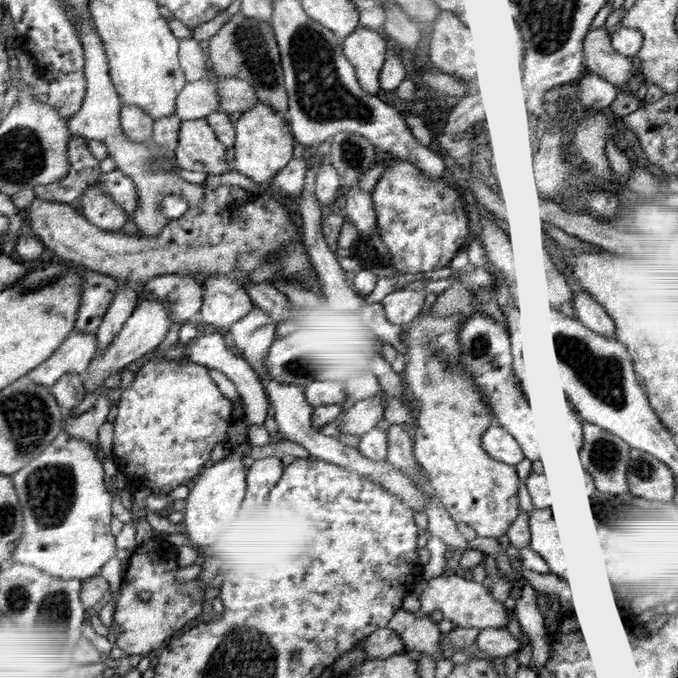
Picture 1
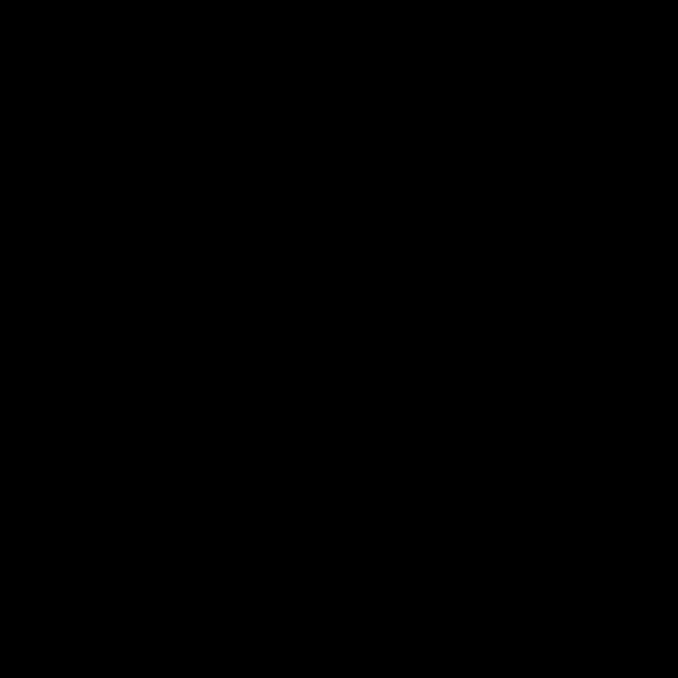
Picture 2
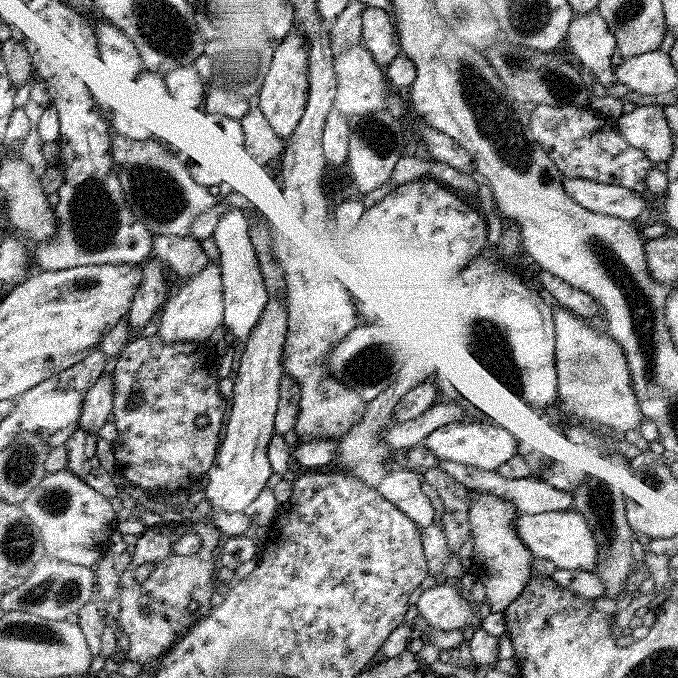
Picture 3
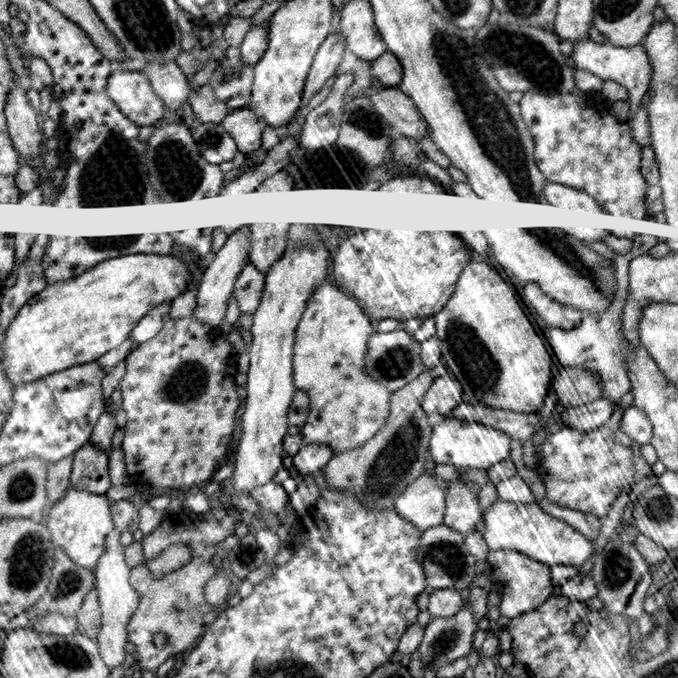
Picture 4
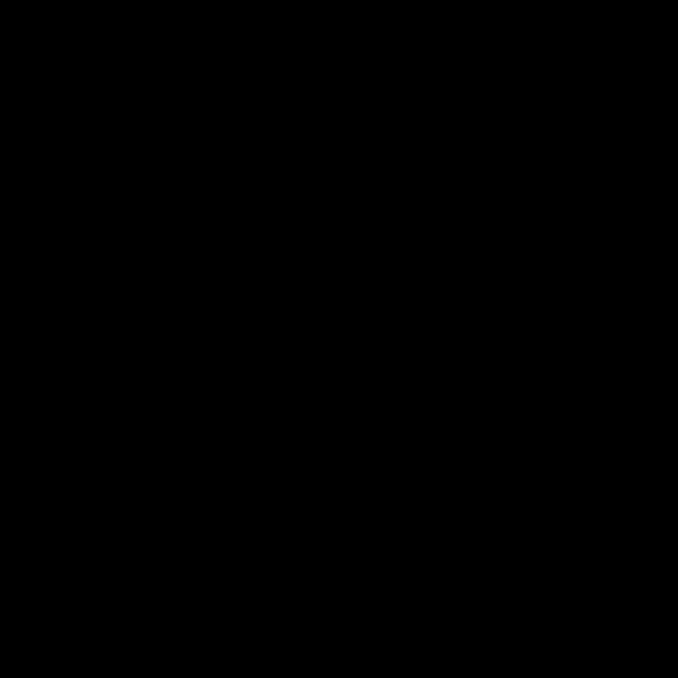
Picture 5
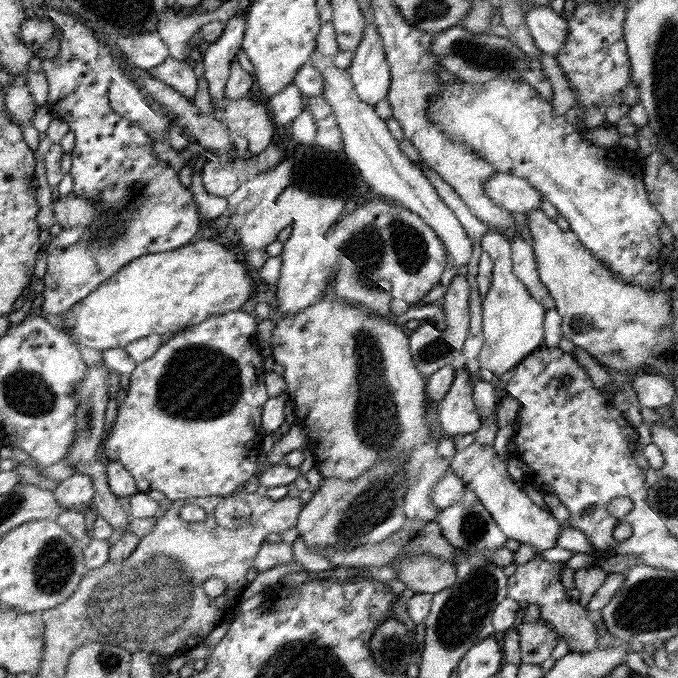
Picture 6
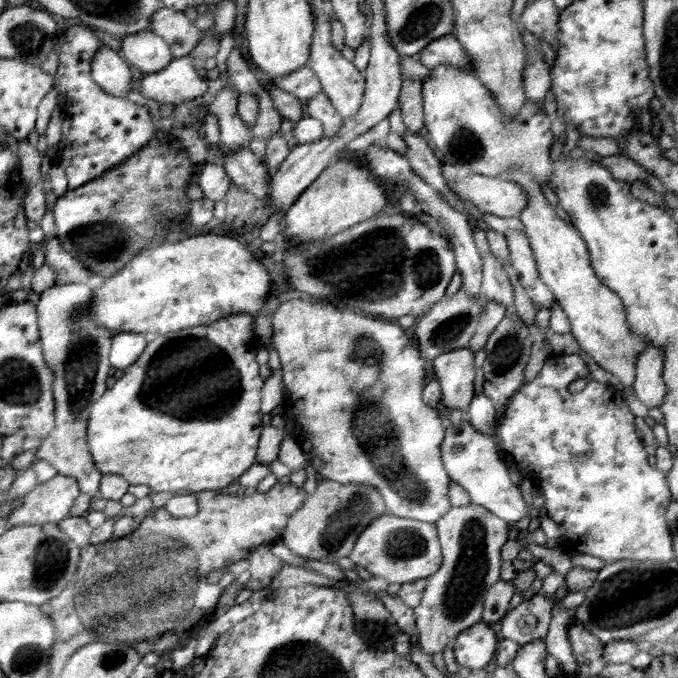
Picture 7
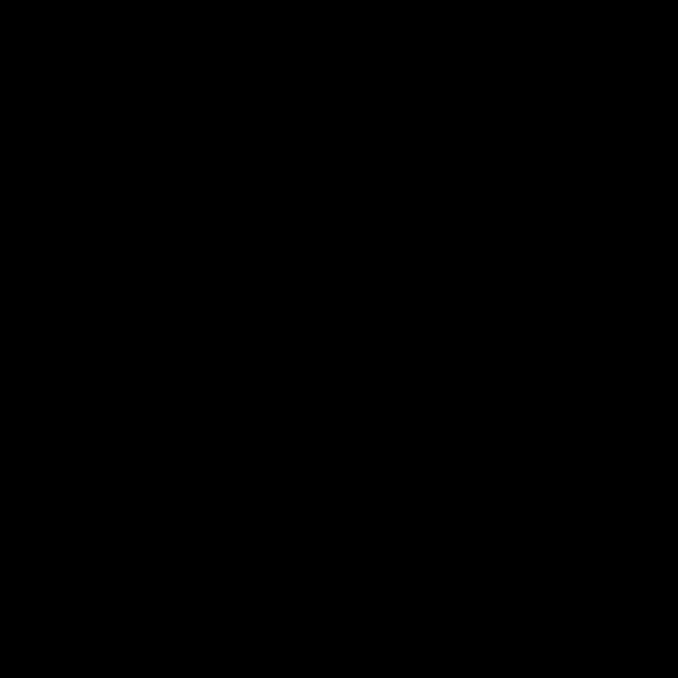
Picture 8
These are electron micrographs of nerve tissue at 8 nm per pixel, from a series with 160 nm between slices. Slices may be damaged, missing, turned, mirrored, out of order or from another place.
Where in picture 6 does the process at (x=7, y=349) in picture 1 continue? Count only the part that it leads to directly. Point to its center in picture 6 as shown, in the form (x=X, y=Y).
(x=165, y=294)

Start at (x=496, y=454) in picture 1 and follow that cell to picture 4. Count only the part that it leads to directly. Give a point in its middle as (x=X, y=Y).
(x=465, y=444)

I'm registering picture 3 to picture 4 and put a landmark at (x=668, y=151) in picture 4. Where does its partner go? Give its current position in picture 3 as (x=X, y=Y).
(x=677, y=149)

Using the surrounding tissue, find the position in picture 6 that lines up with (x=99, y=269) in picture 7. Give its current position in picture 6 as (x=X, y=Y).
(x=109, y=277)

